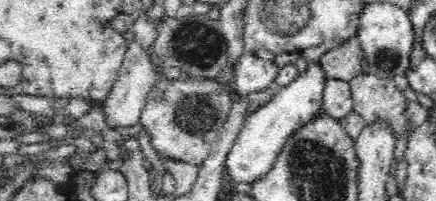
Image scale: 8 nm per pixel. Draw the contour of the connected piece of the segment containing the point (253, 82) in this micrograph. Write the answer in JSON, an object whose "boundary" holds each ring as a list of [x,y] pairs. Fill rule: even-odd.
{"boundary":[[[247,54],[236,66],[236,94],[246,96],[250,92],[266,92],[272,84],[276,84],[280,69],[274,61]]]}

